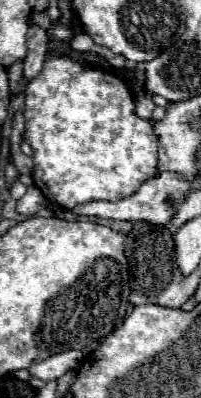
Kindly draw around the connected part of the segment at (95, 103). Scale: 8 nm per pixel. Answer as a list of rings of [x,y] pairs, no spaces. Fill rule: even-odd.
[[[53,56],[49,60],[45,60],[43,70],[25,86],[25,110],[23,110],[23,116],[25,116],[25,140],[33,148],[33,162],[35,162],[35,168],[33,168],[33,184],[37,188],[41,188],[41,192],[45,194],[47,200],[59,204],[61,208],[71,210],[71,208],[75,208],[79,204],[85,204],[85,202],[91,202],[91,200],[117,202],[121,198],[131,196],[145,180],[149,180],[151,176],[157,174],[157,142],[159,140],[157,140],[157,136],[153,132],[153,124],[149,120],[139,118],[135,114],[135,100],[133,100],[127,84],[119,76],[115,76],[111,72],[83,66],[83,64],[79,64],[77,60],[73,60],[69,56]]]

